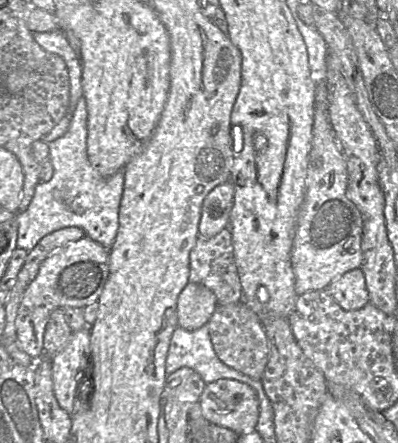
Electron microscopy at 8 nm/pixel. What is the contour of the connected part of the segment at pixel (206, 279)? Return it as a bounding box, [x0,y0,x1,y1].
[189,228,242,304]

